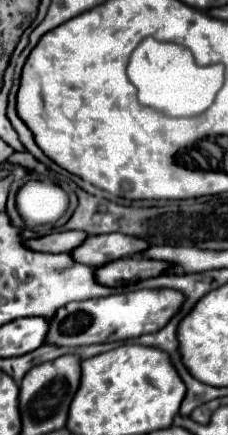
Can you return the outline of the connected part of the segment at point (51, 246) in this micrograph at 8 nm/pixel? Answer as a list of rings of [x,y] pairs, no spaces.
[[[61,231],[61,233],[51,233],[39,239],[27,239],[25,247],[41,253],[69,253],[69,249],[75,249],[87,239],[87,233],[79,231]]]

